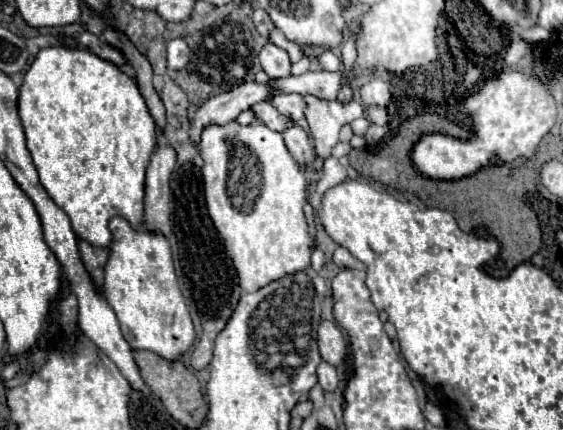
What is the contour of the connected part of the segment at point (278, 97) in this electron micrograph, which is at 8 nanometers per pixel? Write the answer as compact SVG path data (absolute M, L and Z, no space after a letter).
M274 94L274 98L270 102L280 114L284 114L286 118L290 118L294 122L304 118L306 102L300 94Z

